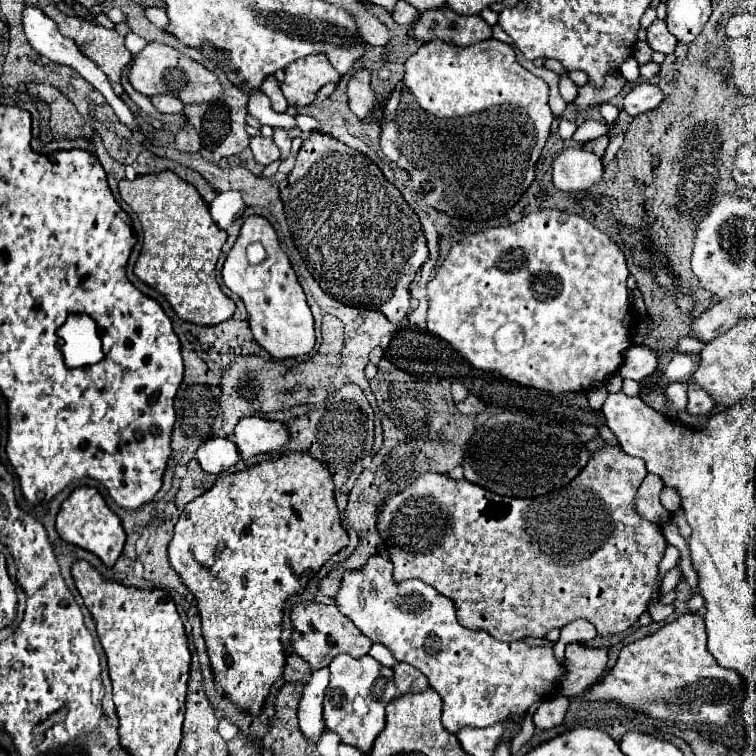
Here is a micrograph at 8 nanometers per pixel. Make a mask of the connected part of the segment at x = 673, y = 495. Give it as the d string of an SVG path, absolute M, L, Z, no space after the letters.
M664 487L662 489L662 493L660 493L660 501L662 501L662 505L664 505L664 509L666 511L676 511L678 507L680 507L680 495L672 489L672 487Z

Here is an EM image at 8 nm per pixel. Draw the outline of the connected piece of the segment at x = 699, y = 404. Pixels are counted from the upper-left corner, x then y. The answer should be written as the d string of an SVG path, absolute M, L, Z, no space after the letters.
M688 381L688 413L690 415L708 415L714 407L714 401L700 391L692 381Z

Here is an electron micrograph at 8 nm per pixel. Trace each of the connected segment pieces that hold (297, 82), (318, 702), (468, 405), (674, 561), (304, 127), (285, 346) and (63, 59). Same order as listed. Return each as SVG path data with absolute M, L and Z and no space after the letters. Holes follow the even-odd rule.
M324 53L308 55L286 67L286 79L282 81L282 93L294 107L306 107L314 101L318 91L328 83L338 83L340 75L330 65Z
M322 667L320 671L314 671L310 681L304 687L302 701L300 701L300 729L302 733L316 743L316 739L324 731L324 719L322 719L322 701L324 701L324 689L328 687L330 671L328 667Z
M470 395L466 401L456 403L456 407L458 407L458 411L464 413L464 415L480 415L480 413L486 409L486 405L484 405L480 399L472 397L472 395Z
M668 545L664 557L659 565L659 576L663 579L668 571L677 566L680 562L680 552L672 545Z
M296 114L294 119L302 132L322 129L322 125L311 116Z
M248 217L240 229L240 235L228 253L222 269L224 285L236 293L248 311L250 331L260 347L264 347L272 357L286 359L286 357L300 357L308 355L314 345L314 317L306 303L306 295L296 279L296 273L286 257L286 253L278 245L276 231L264 217ZM250 243L262 243L266 249L266 259L260 265L248 265L246 261L246 247Z
M24 7L22 11L22 25L24 33L28 37L28 43L38 55L48 57L54 63L68 65L74 71L78 71L88 83L96 87L96 79L104 75L88 57L80 53L76 43L68 37L64 37L56 23L40 9L40 7ZM52 27L52 29L48 29Z

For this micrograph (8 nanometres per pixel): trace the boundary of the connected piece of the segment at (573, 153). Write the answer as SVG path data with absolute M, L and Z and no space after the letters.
M564 149L552 163L552 183L560 191L586 191L602 175L602 161L584 149Z

